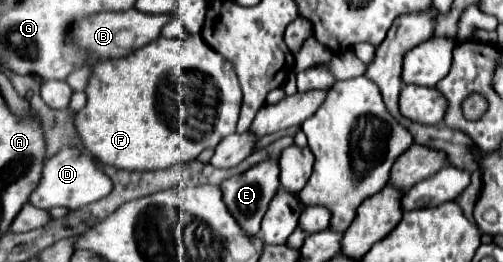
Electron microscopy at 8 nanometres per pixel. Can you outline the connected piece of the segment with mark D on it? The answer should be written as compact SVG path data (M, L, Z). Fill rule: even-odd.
M62 147L56 155L44 161L42 177L38 187L30 195L30 203L40 209L52 209L52 207L68 207L68 209L80 209L84 205L90 205L102 197L106 197L112 191L112 183L106 177L106 173L94 163L94 159L88 153L82 153L76 147Z

